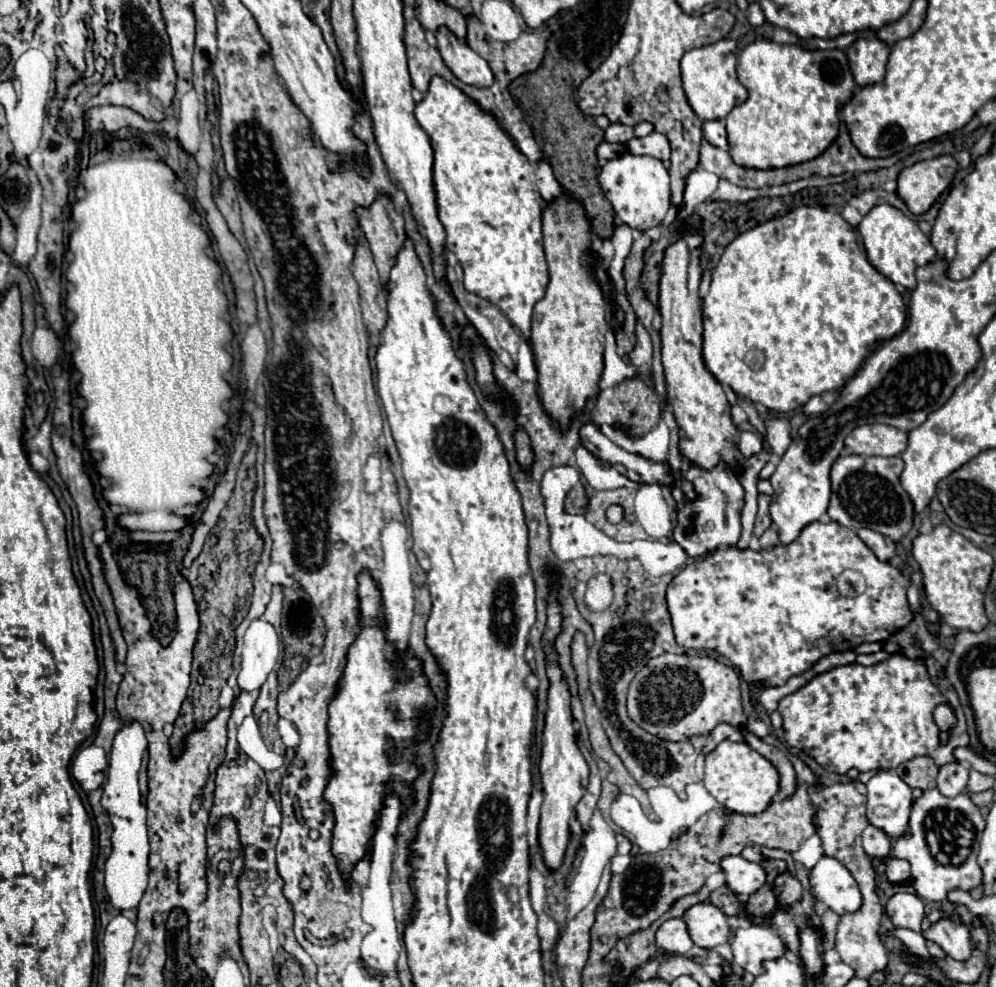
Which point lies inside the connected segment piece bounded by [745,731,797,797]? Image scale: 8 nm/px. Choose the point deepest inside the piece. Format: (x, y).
(787, 785)

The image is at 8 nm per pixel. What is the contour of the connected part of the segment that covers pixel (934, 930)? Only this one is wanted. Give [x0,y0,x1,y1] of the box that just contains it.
[921,917,973,961]

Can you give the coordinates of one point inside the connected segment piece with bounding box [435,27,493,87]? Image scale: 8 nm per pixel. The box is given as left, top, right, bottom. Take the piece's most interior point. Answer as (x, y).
(463, 62)

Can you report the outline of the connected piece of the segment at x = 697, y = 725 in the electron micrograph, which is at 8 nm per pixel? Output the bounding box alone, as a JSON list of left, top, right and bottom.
[627,653,747,741]

